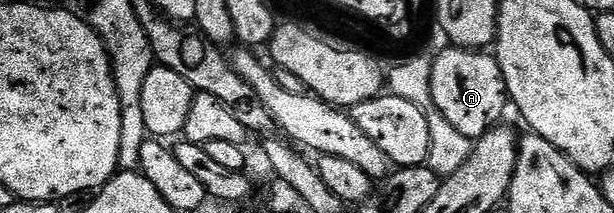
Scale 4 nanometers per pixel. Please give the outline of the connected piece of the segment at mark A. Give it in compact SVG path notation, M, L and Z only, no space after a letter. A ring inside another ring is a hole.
M446 45L439 55L433 56L432 101L440 113L464 137L476 141L485 131L503 122L502 114L508 108L506 82L497 58L482 49Z

